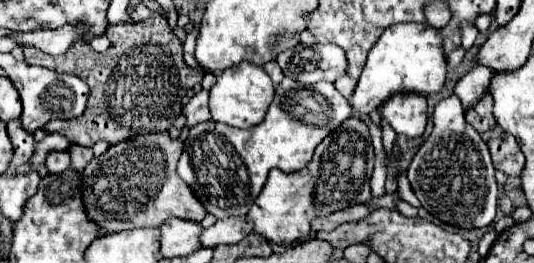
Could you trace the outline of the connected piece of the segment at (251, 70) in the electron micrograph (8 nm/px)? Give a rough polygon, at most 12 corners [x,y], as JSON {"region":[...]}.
{"region":[[240,63],[210,89],[218,123],[248,129],[264,119],[274,83]]}

